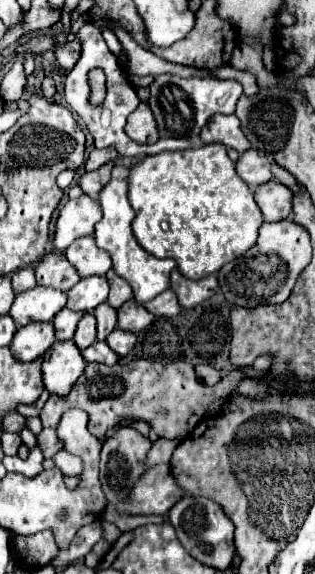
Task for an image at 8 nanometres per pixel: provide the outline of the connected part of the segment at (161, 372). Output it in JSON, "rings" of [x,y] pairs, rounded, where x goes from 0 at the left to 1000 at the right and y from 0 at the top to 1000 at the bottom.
{"rings":[[[413,631],[413,634],[368,634],[368,638],[324,638],[324,634],[279,634],[254,662],[241,666],[235,679],[216,690],[159,690],[146,700],[127,732],[140,739],[133,756],[121,760],[121,777],[140,798],[171,798],[184,784],[197,784],[197,767],[178,756],[184,735],[197,721],[222,711],[254,711],[286,721],[286,753],[311,760],[311,767],[337,767],[337,749],[375,742],[394,728],[451,732],[489,746],[508,763],[578,763],[590,753],[590,732],[622,721],[648,725],[660,707],[698,693],[724,693],[756,669],[781,659],[781,648],[749,641],[705,655],[686,672],[654,672],[622,659],[616,638],[597,631],[546,631],[533,638],[489,634],[489,631]]]}

